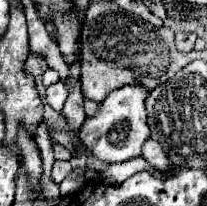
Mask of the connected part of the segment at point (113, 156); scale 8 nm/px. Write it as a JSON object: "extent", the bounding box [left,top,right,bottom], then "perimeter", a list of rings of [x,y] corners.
{"extent":[79,84,151,162],"perimeter":[[[127,84],[111,92],[101,102],[97,114],[93,118],[87,118],[81,126],[79,136],[85,148],[105,162],[125,162],[135,156],[141,156],[143,144],[147,142],[147,138],[151,138],[151,132],[147,126],[147,110],[145,110],[147,96],[149,96],[149,90],[139,84]]]}

